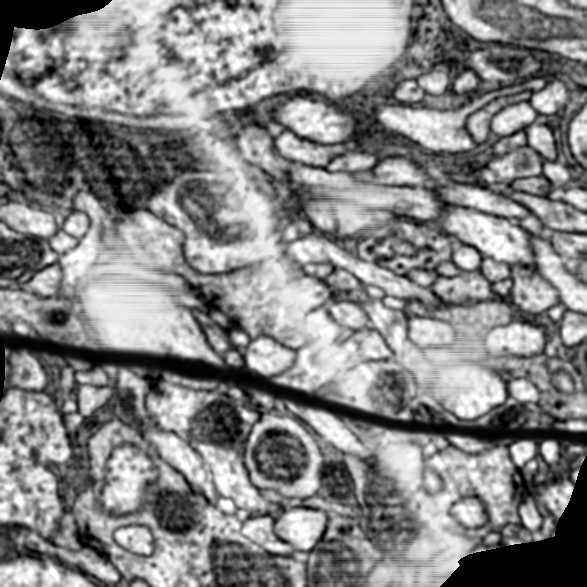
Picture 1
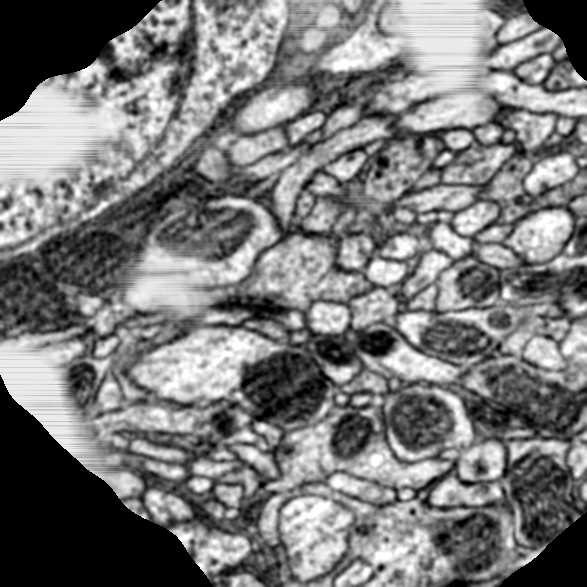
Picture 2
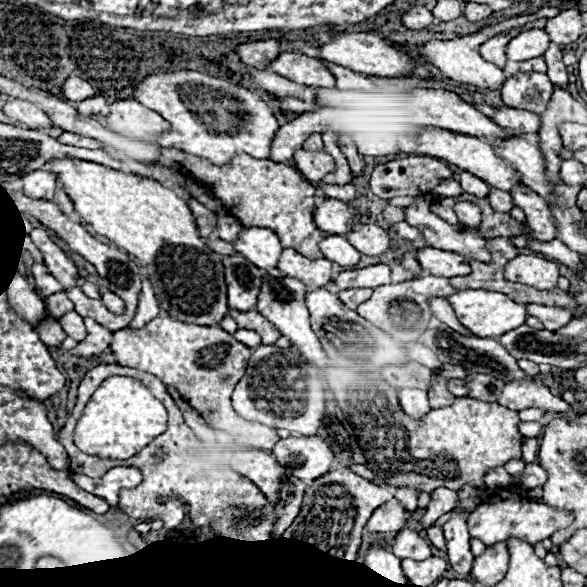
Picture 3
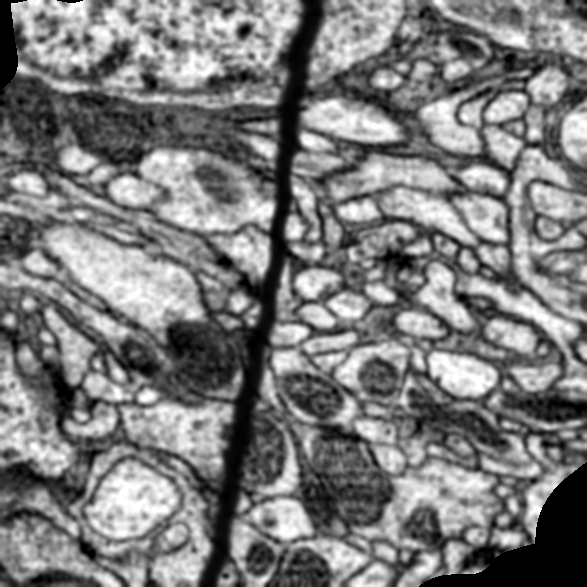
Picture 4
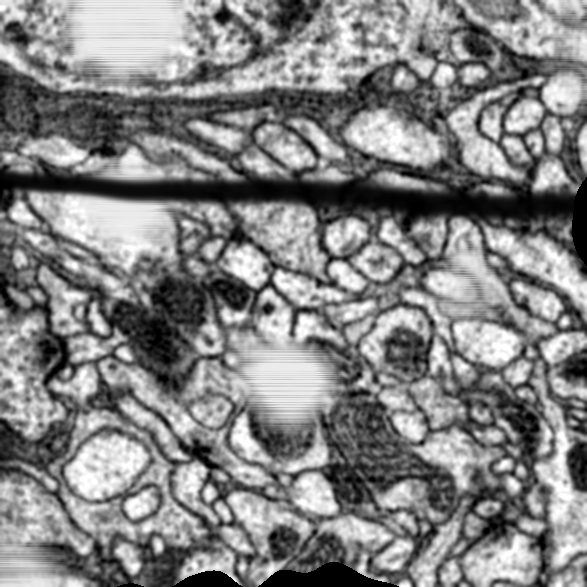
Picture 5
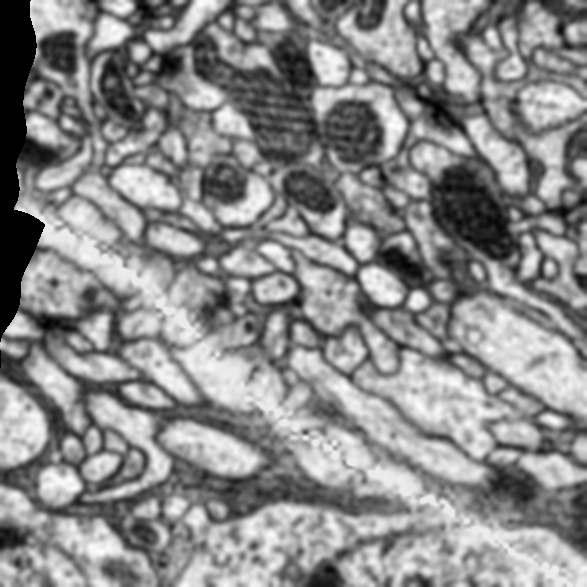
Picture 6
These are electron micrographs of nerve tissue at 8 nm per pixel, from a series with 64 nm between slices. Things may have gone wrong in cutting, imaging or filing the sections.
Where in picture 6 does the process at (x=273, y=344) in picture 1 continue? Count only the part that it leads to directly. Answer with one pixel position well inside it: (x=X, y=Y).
(x=382, y=288)

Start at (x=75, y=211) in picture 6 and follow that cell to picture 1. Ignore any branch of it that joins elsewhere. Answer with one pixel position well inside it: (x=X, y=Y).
(x=517, y=339)

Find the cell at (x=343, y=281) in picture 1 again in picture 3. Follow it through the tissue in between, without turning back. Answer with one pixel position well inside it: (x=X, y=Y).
(x=345, y=192)

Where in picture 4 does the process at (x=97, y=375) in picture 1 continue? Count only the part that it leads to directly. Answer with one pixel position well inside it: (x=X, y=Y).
(x=106, y=416)

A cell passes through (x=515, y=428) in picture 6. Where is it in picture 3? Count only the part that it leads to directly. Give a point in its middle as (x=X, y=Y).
(x=124, y=116)

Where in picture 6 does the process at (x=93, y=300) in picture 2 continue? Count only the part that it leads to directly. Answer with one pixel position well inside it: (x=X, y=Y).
(x=552, y=470)

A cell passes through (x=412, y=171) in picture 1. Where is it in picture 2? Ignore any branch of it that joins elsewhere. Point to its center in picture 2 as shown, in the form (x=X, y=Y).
(x=345, y=116)

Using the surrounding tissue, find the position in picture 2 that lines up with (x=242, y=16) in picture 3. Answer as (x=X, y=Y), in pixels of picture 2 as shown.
(x=167, y=143)

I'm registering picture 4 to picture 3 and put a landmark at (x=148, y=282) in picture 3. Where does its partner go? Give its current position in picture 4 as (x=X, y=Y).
(x=161, y=359)

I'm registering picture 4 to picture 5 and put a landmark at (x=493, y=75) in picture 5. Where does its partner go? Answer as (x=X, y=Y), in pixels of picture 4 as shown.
(x=474, y=67)

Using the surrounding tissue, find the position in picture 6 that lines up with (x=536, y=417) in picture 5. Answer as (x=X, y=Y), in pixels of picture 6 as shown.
(x=106, y=108)

